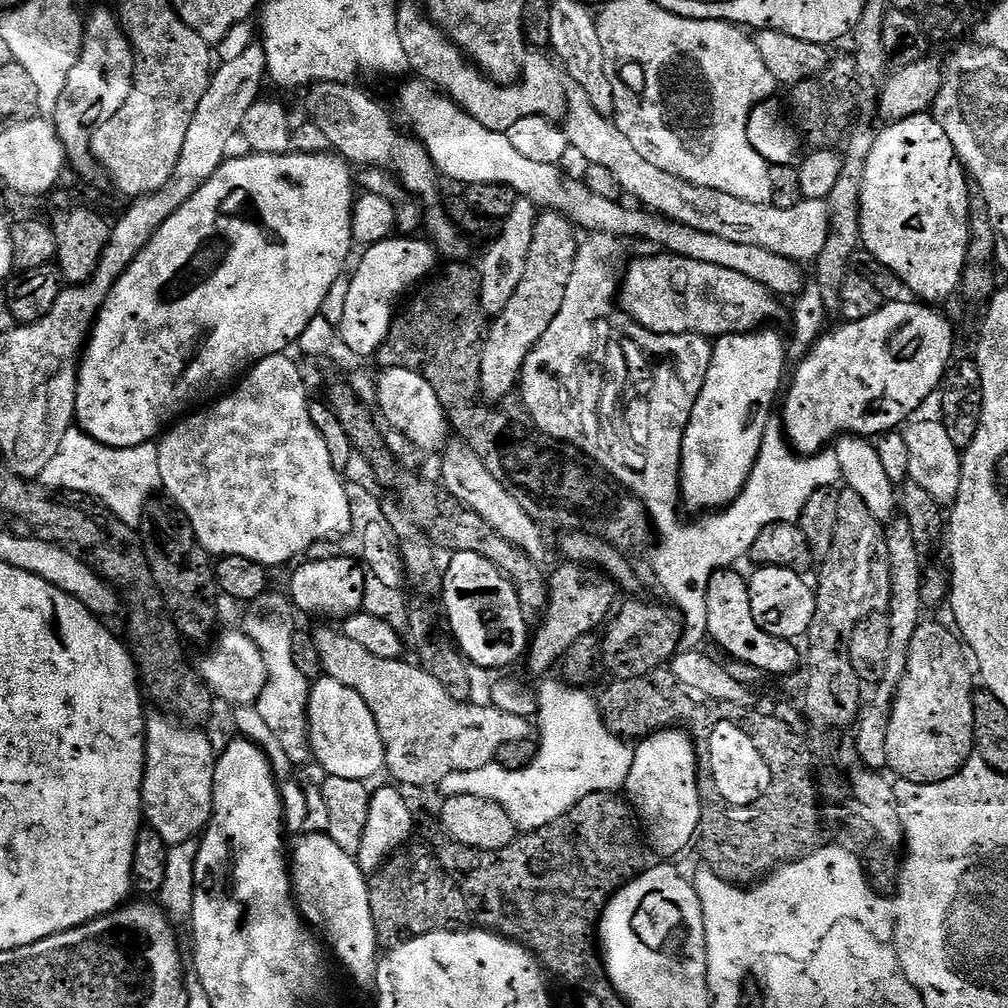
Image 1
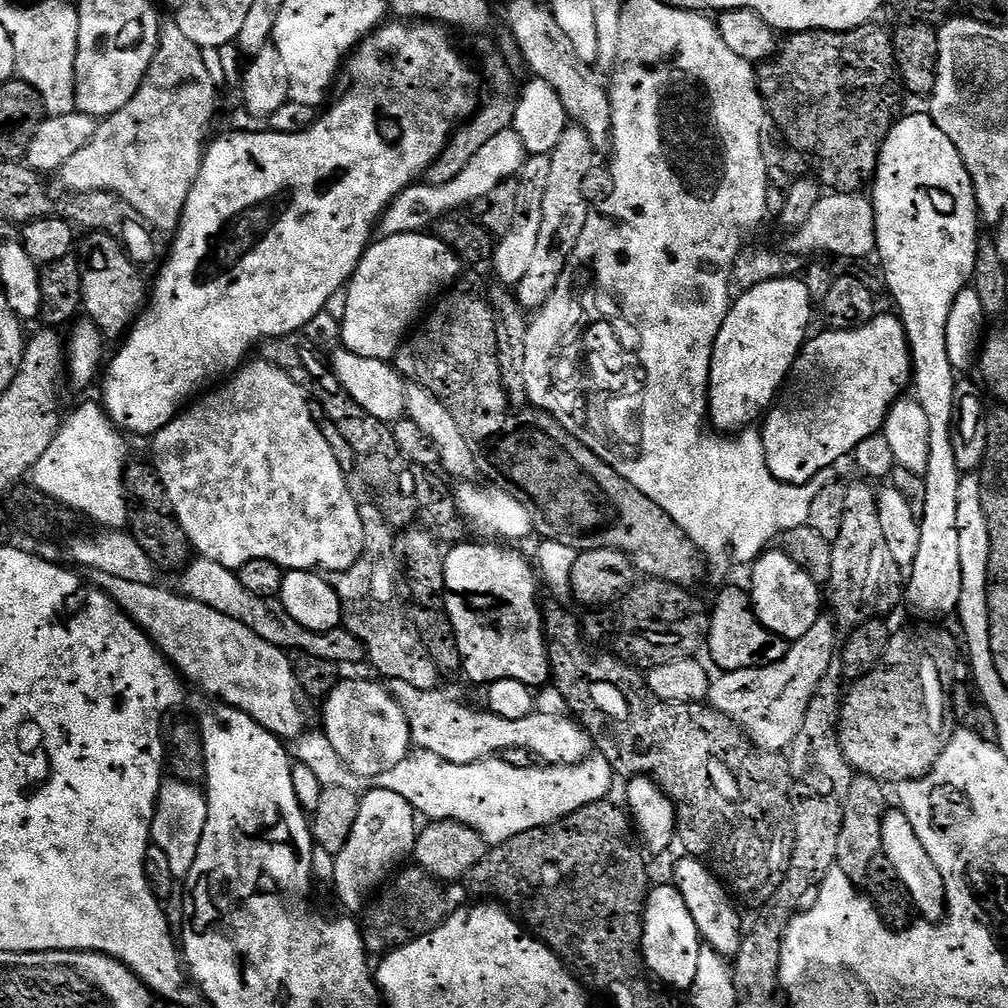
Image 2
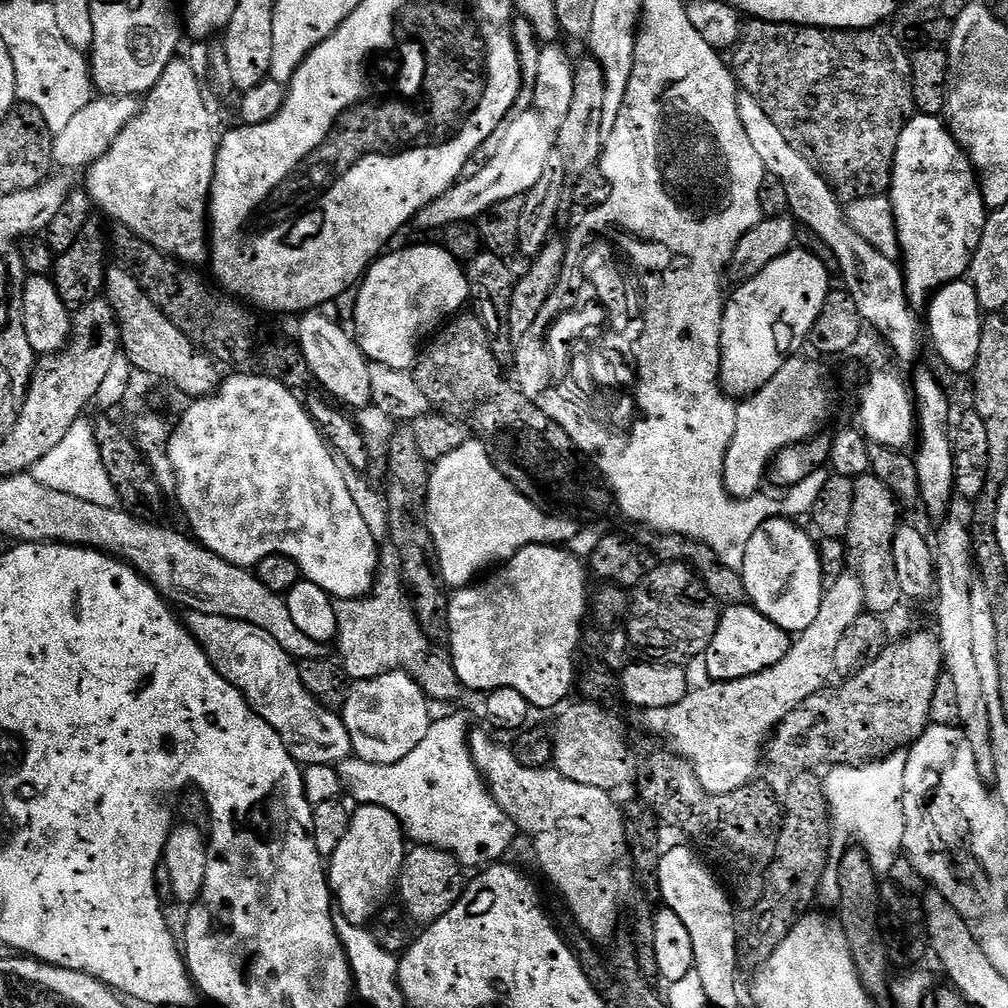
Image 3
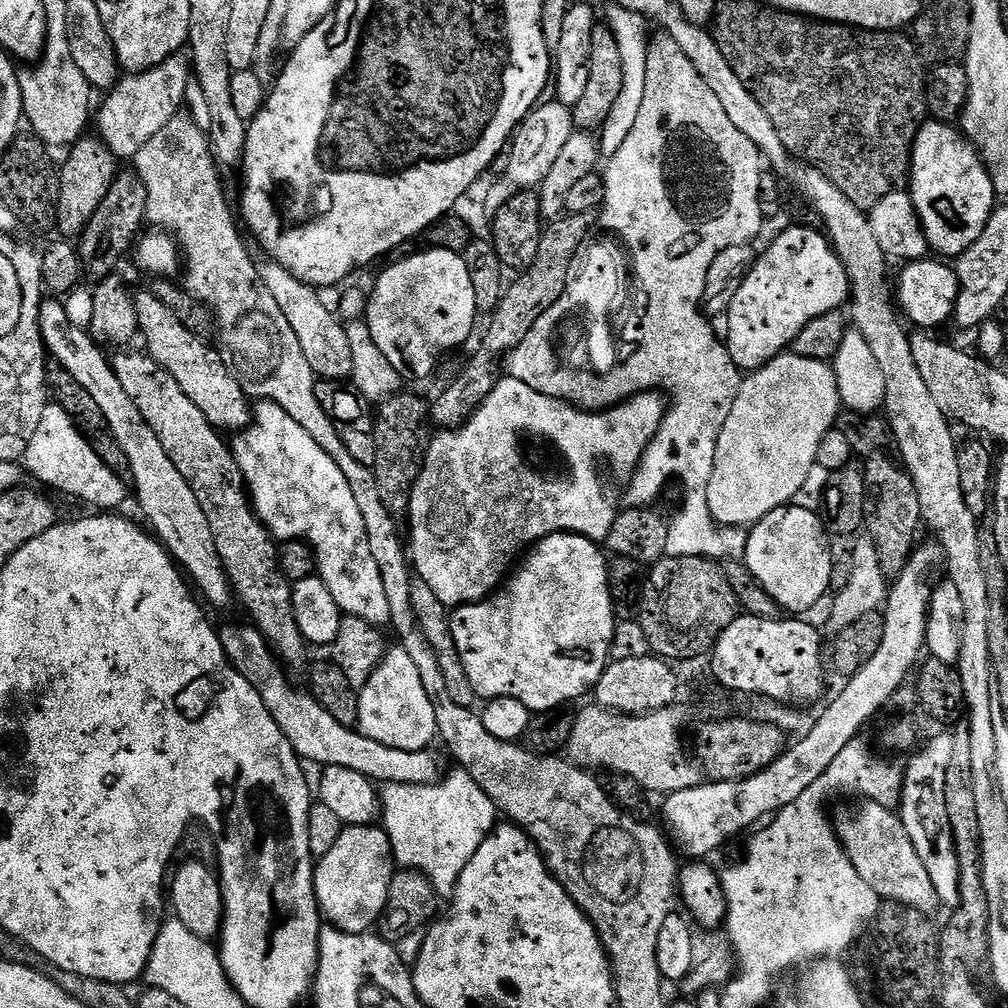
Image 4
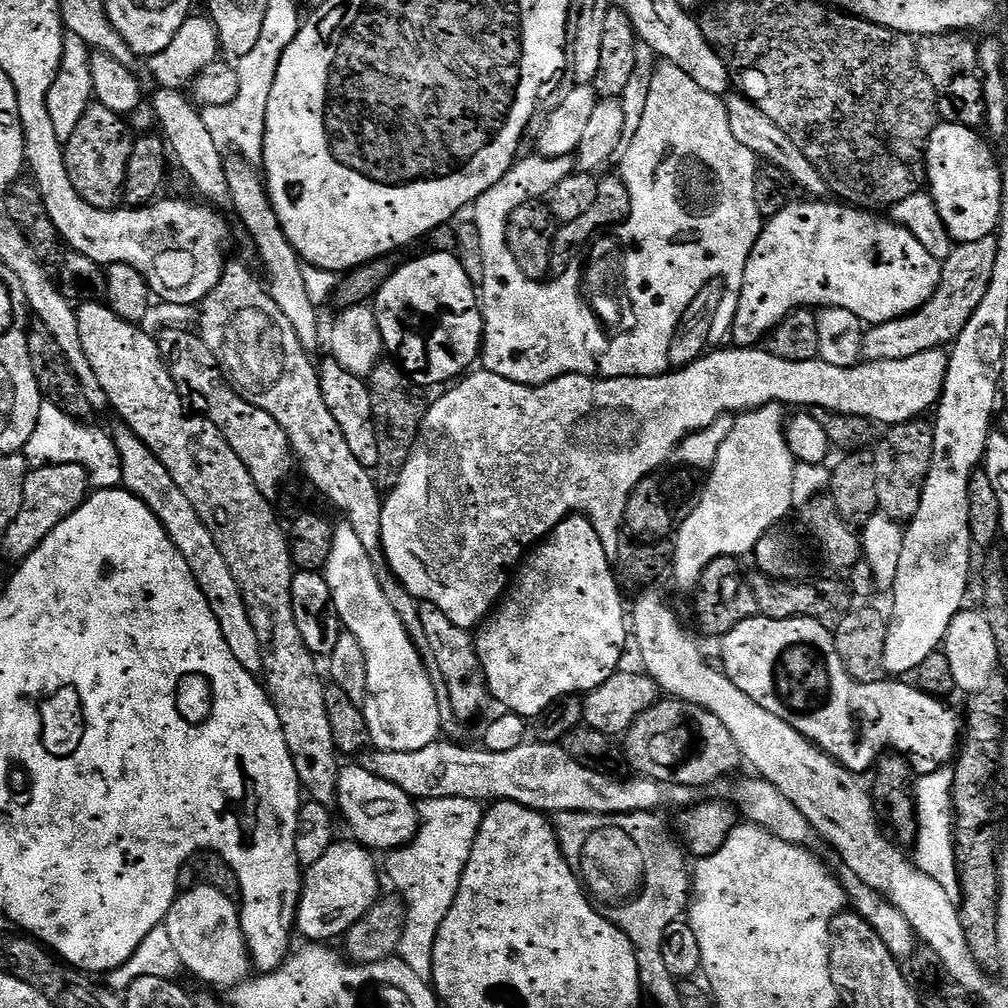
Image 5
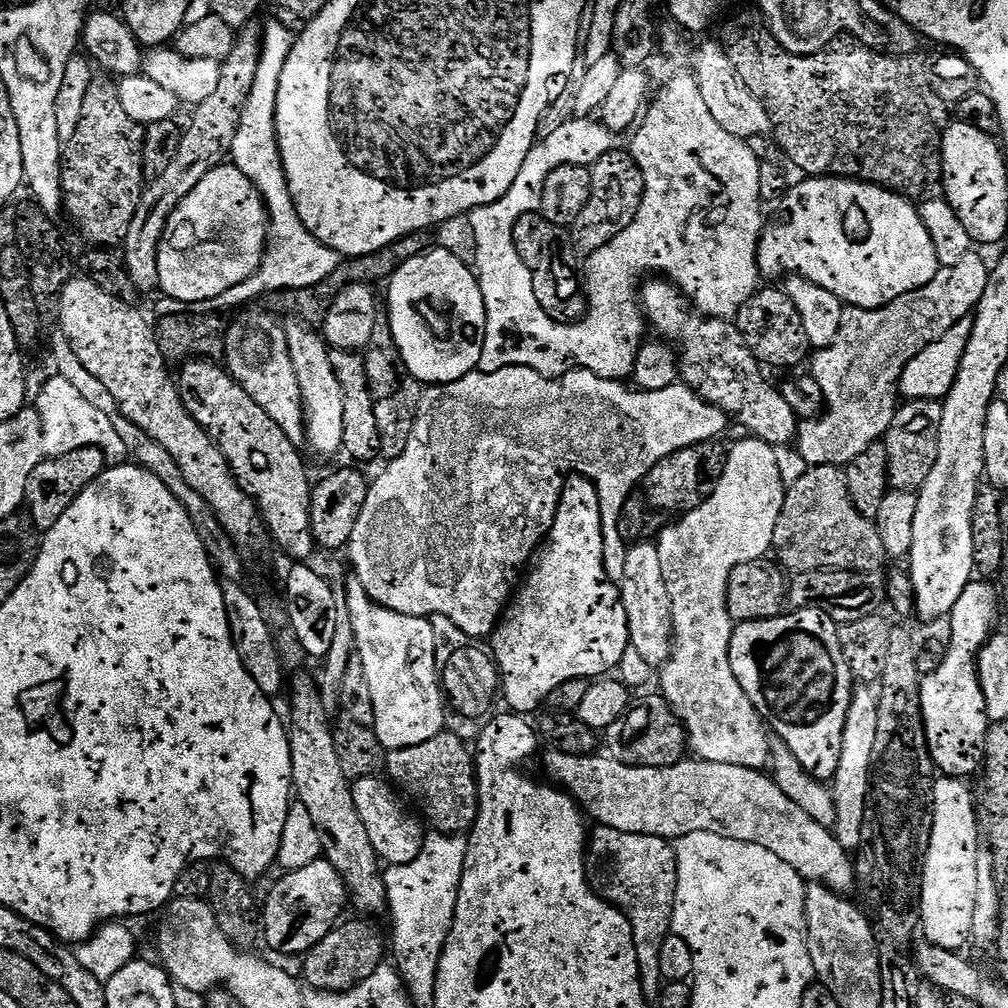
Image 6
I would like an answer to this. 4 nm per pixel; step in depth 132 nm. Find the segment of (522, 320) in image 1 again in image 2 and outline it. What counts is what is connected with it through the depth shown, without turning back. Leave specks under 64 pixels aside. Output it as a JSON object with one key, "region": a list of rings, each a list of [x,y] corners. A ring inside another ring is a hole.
{"region":[[[568,126],[550,155],[550,178],[546,178],[546,198],[542,198],[542,230],[526,278],[515,285],[514,295],[525,310],[539,310],[547,304],[564,280],[564,268],[576,252],[586,226],[590,205],[582,198],[582,178],[594,167],[594,149],[586,130]]]}

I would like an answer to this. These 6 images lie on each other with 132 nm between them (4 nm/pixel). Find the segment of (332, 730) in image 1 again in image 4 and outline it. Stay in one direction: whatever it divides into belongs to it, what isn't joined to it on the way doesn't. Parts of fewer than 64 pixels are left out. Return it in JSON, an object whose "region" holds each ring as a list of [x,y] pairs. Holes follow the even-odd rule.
{"region":[[[389,647],[366,686],[359,689],[359,694],[358,731],[366,738],[374,738],[374,742],[382,742],[382,746],[394,746],[407,752],[423,752],[431,745],[428,743],[432,739],[437,739],[436,715],[430,694],[426,694],[422,677],[406,650]]]}

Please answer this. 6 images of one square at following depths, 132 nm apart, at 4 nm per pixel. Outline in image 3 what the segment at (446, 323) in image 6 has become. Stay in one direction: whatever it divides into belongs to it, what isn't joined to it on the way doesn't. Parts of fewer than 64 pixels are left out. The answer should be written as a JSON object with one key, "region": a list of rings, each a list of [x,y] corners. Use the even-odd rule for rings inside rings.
{"region":[[[431,242],[416,244],[413,248],[400,248],[397,252],[392,251],[385,251],[379,258],[373,260],[359,281],[360,293],[356,296],[354,335],[357,344],[369,361],[390,366],[394,370],[412,372],[416,367],[416,357],[420,355],[426,337],[435,333],[441,322],[457,315],[463,309],[460,307],[464,303],[466,305],[469,303],[468,273],[462,267],[461,261],[455,260],[445,248]]]}

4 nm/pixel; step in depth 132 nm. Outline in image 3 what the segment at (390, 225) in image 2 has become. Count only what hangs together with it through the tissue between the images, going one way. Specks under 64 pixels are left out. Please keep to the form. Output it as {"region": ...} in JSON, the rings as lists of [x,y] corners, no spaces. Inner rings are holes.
{"region":[[[531,110],[516,117],[514,121],[507,121],[495,144],[492,157],[473,176],[468,174],[457,180],[453,188],[446,190],[446,194],[434,198],[434,202],[430,202],[416,215],[415,227],[431,230],[445,228],[463,220],[472,222],[487,208],[494,206],[494,202],[502,202],[505,198],[515,196],[527,196],[534,182],[542,178],[546,162],[550,162],[550,154],[554,151],[554,128],[543,113]]]}

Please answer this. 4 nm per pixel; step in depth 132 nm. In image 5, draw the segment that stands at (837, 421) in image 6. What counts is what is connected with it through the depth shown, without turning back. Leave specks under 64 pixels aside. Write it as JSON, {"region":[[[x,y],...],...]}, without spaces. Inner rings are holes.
{"region":[[[995,235],[978,238],[978,242],[956,244],[950,258],[943,261],[936,293],[917,312],[899,316],[885,324],[871,325],[865,331],[863,359],[901,360],[955,342],[962,334],[966,322],[970,322],[974,310],[978,310],[978,302],[982,302],[982,294],[986,294],[986,286],[990,286],[990,274],[994,274],[994,258],[998,258]]]}

